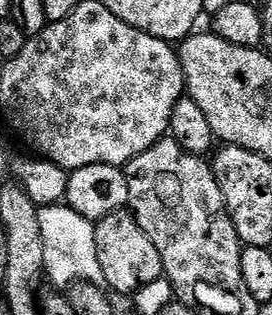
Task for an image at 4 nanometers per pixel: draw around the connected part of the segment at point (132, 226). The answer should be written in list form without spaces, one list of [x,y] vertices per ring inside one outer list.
[[[128,211],[112,213],[102,221],[96,222],[95,226],[95,247],[98,251],[97,269],[102,277],[100,280],[114,294],[117,292],[132,295],[138,293],[143,287],[147,287],[147,283],[162,280],[163,270],[159,251],[155,251],[155,243],[151,243],[151,239],[143,235],[143,227],[139,227],[132,213]]]

